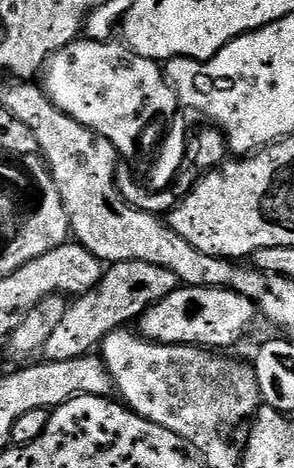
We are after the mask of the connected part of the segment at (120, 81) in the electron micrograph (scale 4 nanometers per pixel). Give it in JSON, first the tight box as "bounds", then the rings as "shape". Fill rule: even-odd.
{"bounds":[42,39,178,154],"shape":[[[77,39],[52,55],[43,70],[42,88],[66,115],[110,139],[117,154],[132,149],[132,140],[144,121],[160,109],[178,109],[176,91],[157,62],[146,59],[115,40]]]}

